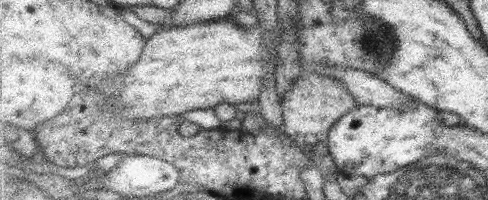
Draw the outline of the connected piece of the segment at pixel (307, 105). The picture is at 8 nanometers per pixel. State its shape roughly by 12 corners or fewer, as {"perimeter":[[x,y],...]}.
{"perimeter":[[303,73],[280,104],[286,134],[317,157],[358,106],[343,82]]}

